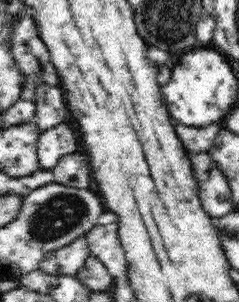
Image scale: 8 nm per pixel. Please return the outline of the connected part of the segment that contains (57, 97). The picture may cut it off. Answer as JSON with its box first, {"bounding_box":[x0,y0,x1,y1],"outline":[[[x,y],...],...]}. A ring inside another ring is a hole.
{"bounding_box":[29,83,70,132],"outline":[[[42,83],[35,89],[34,100],[36,111],[29,123],[36,125],[41,132],[64,123],[70,117],[70,110],[60,85],[50,86]]]}

